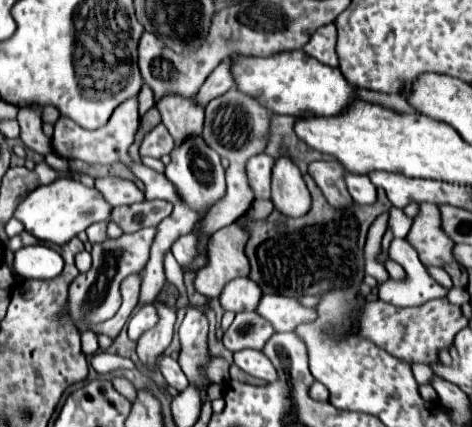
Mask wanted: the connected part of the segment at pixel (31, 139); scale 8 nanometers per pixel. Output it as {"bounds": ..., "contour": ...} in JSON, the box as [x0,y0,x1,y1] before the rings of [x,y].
{"bounds":[17,104,51,152],"contour":[[[39,104],[19,108],[17,120],[21,124],[21,140],[25,142],[25,146],[35,152],[49,152],[51,140],[41,130],[41,110],[43,108]]]}

